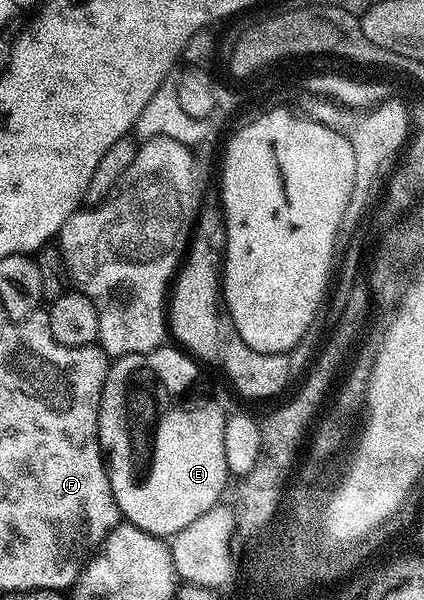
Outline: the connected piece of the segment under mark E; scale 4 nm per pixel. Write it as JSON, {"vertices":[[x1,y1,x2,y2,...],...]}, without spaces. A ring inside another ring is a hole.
{"vertices":[[162,344,146,354,128,354,116,359,103,384,97,425,111,492,122,519,130,526,158,536,179,533,191,524,191,520,199,520,203,512,218,505,222,501,225,481,231,478,227,455,223,452,226,411,221,411,217,402,197,403,189,399,189,389,197,378,198,363,184,349,176,349]]}

